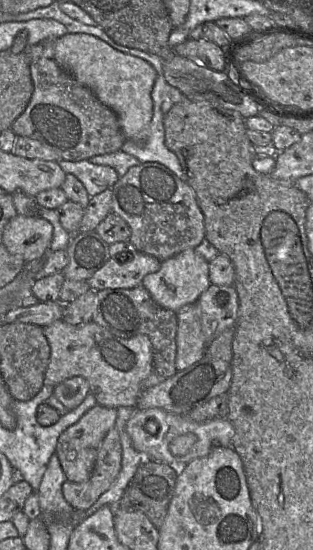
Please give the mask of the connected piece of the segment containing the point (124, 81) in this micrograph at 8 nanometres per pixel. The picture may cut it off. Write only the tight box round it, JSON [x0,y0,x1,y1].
[54,34,157,143]

